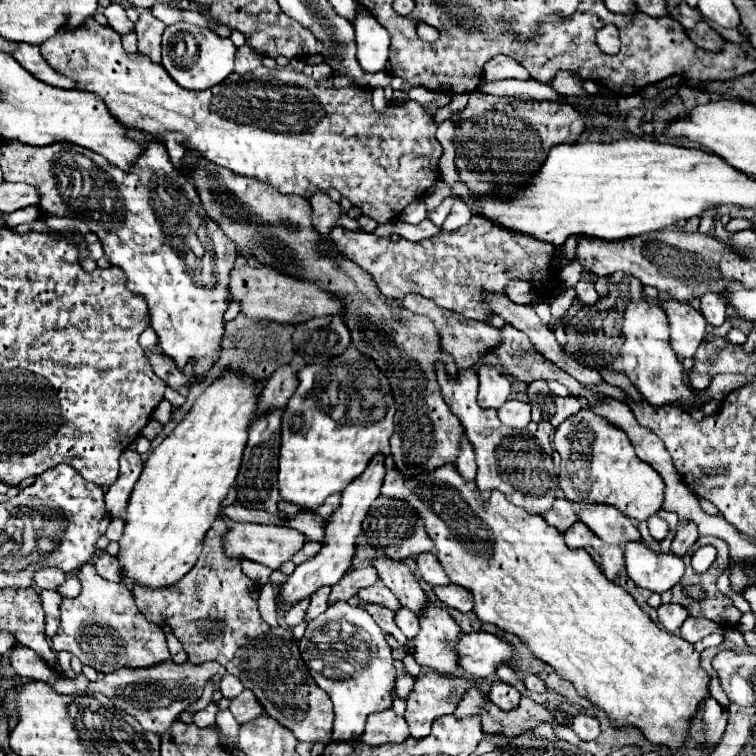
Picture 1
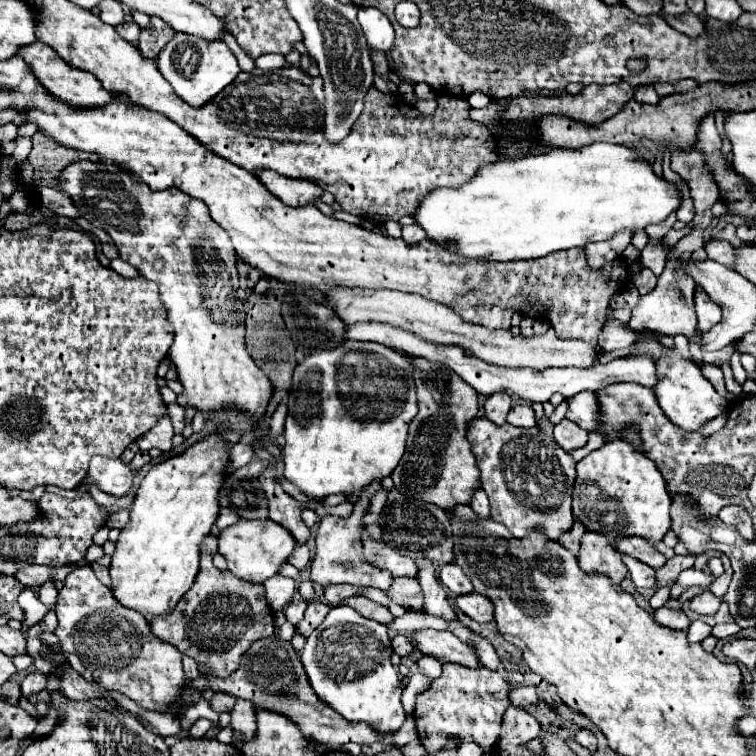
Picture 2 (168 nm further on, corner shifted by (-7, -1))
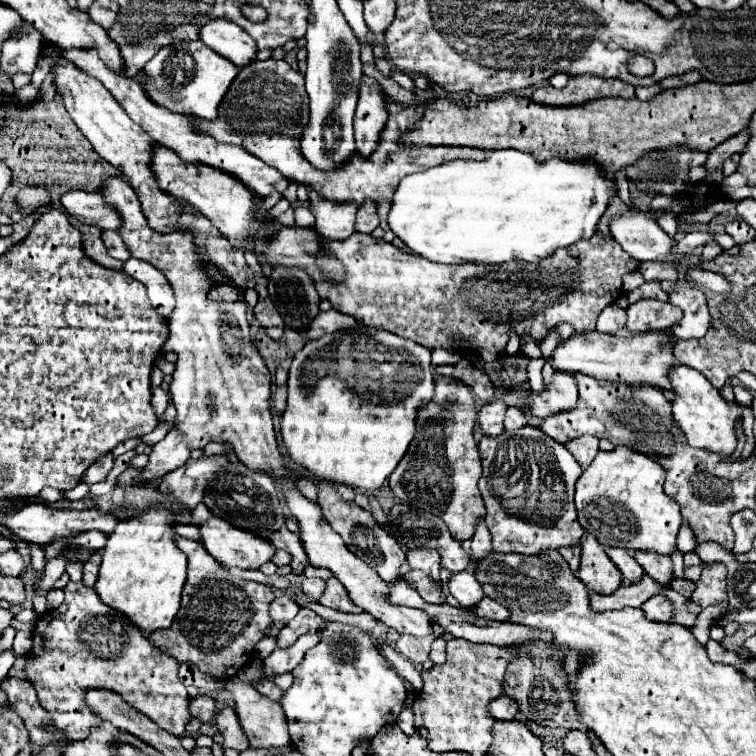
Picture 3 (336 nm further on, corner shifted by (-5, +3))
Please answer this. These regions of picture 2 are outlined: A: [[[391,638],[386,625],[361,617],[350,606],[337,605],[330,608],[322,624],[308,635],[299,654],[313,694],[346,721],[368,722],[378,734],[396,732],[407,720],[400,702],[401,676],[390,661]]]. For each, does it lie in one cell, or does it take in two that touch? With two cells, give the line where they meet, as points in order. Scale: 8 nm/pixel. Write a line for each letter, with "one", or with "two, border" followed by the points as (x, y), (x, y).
A: one

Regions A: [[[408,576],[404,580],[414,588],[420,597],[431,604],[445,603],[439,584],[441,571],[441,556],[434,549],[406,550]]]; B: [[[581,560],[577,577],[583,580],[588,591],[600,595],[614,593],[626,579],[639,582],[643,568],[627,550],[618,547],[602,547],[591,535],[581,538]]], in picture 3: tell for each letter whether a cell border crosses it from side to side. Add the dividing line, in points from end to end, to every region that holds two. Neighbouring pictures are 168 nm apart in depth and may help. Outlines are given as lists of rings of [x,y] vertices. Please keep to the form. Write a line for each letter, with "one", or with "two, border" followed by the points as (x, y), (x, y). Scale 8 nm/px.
A: two, border (408, 569), (420, 569), (438, 584)
B: two, border (604, 548), (606, 555), (623, 579)

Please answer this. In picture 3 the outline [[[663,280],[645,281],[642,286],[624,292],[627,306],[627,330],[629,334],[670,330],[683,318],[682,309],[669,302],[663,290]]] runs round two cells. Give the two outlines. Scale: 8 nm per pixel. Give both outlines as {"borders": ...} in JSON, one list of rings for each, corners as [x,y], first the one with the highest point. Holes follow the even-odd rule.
{"borders":[[[[649,280],[645,281],[639,288],[624,292],[628,306],[632,306],[632,303],[642,299],[657,299],[669,302],[668,293],[663,290],[662,283],[663,280]]],[[[642,299],[627,306],[627,330],[631,335],[670,330],[682,318],[682,309],[672,302]]]]}

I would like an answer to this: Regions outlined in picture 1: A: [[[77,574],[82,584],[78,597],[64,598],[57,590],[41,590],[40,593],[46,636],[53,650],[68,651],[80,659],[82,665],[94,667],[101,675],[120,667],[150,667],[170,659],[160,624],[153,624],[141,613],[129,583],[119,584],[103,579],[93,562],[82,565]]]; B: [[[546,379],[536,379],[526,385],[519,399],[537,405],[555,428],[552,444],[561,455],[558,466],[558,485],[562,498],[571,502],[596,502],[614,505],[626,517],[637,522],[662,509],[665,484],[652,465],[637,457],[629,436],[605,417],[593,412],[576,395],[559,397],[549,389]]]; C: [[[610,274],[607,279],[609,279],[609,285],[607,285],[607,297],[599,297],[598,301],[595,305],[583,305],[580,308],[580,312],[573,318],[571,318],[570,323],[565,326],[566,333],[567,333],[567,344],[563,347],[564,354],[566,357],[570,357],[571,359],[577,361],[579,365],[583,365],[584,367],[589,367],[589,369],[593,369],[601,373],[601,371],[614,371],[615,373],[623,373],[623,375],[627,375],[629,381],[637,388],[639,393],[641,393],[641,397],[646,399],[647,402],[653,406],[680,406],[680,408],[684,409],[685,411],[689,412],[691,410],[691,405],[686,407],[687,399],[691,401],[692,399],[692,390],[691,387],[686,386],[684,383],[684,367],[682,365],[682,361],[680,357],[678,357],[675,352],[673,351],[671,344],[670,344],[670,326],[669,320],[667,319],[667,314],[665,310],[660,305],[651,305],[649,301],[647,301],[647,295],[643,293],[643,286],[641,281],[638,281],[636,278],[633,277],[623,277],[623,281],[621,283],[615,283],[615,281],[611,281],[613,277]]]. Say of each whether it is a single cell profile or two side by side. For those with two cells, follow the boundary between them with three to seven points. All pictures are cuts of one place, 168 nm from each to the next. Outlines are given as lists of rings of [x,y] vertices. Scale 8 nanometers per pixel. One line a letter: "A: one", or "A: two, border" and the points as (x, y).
A: two, border (64, 598), (60, 603), (60, 626), (50, 640)
B: two, border (583, 404), (580, 409), (567, 416), (555, 428)
C: one

